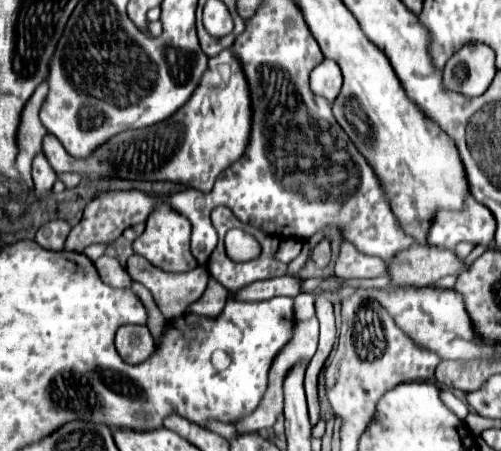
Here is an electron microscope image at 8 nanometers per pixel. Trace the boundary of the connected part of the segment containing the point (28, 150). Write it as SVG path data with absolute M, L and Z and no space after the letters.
M40 83L40 87L32 93L32 97L28 99L24 111L22 111L22 121L20 121L20 129L18 129L18 147L20 147L20 153L18 153L18 159L16 159L16 167L22 175L22 179L30 185L32 189L32 177L30 177L30 167L32 167L32 161L36 157L36 153L40 151L42 147L42 139L44 135L48 133L44 129L44 125L40 123L40 107L44 103L48 95L48 83Z

